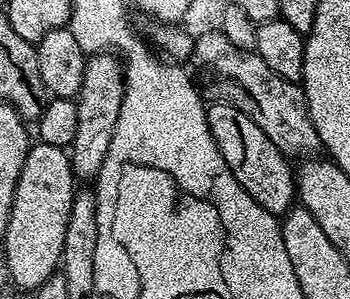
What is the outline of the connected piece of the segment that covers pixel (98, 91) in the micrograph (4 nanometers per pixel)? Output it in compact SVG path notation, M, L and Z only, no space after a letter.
M100 52L89 56L84 63L83 81L76 98L78 109L78 126L70 148L69 159L72 162L72 173L77 179L95 180L100 174L106 153L113 141L114 128L118 123L124 100L123 62L113 52Z

